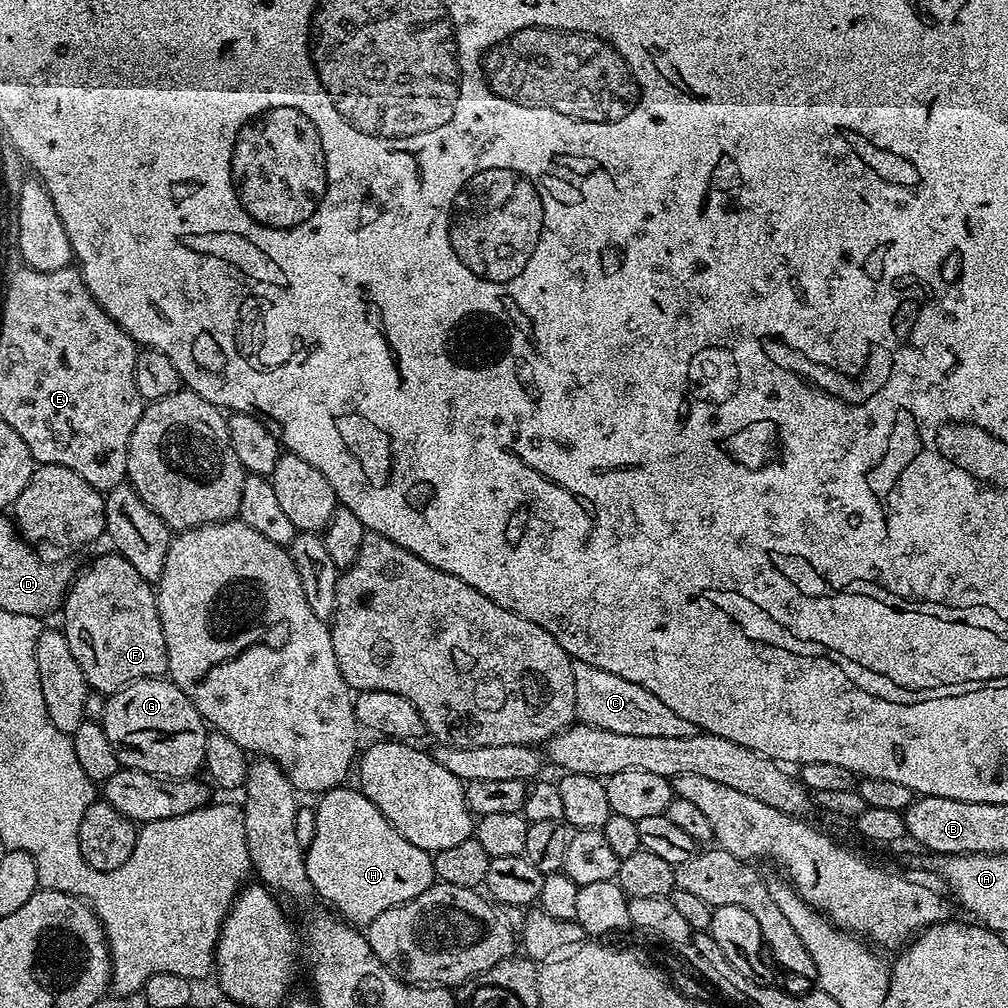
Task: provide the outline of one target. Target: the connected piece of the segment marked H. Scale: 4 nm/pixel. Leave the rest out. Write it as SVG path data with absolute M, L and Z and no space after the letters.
M348 787L332 788L317 799L320 801L315 801L314 842L310 842L305 851L304 861L313 889L318 896L320 892L322 899L329 900L337 908L335 911L339 919L353 926L367 926L383 911L418 898L433 885L436 871L432 865L433 853L414 846L414 842L406 842L406 838L398 834L382 810L378 810L378 806L374 806L374 802L370 802L370 798L366 798L359 787Z

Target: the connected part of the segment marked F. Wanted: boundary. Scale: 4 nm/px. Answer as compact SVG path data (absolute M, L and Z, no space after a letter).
M108 550L80 577L71 581L64 597L62 631L70 642L70 654L82 666L91 691L111 694L122 691L135 680L168 676L166 638L158 618L153 585L126 558Z

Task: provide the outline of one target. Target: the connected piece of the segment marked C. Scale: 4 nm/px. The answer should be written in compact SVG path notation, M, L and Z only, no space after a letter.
M575 661L574 670L574 696L575 712L577 719L592 728L611 730L616 734L645 735L646 737L656 737L656 732L672 732L672 728L680 728L688 737L688 724L686 718L672 720L674 710L666 706L664 702L656 704L656 698L652 700L654 694L644 696L644 689L632 682L627 682L624 678L619 678L609 671L598 670L596 666L589 663Z

